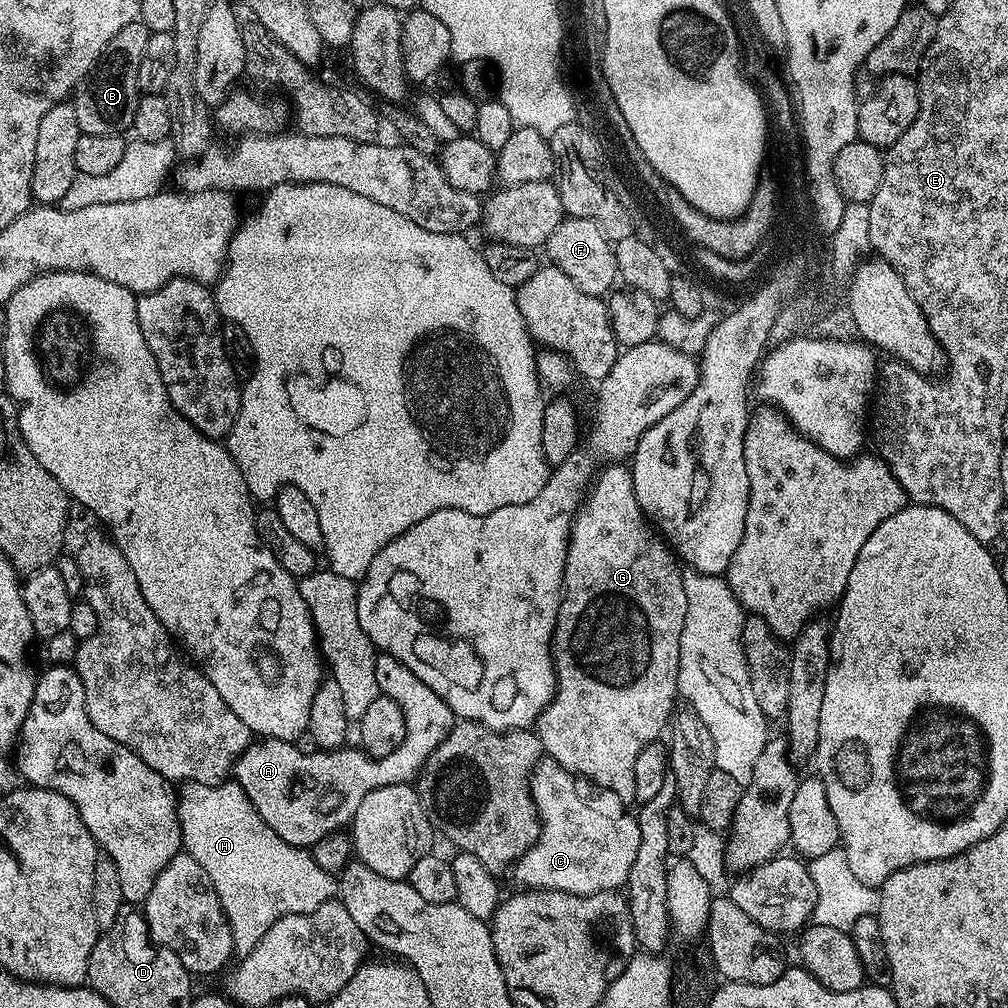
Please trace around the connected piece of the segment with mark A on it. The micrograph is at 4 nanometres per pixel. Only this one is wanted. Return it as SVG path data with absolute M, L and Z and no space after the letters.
M387 654L376 657L375 677L377 690L381 696L389 696L398 702L398 710L406 718L406 734L402 746L394 754L379 758L364 758L360 768L336 768L337 753L319 750L312 754L302 754L295 743L287 740L257 739L236 759L235 783L240 784L258 814L286 842L295 848L311 849L320 839L335 833L336 788L352 806L362 802L370 790L395 784L412 784L424 770L424 763L430 754L450 734L454 717L450 706L441 696L434 694L418 674L413 674L407 666L402 666L398 658Z

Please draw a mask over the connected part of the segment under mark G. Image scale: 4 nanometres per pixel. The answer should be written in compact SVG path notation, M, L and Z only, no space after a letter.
M620 462L609 463L595 477L594 483L589 487L580 505L576 519L572 521L572 539L568 541L568 553L564 563L564 594L560 601L556 628L552 632L551 649L552 662L556 666L556 691L552 693L552 701L544 705L542 714L534 725L534 731L540 737L540 746L546 753L547 759L558 762L569 774L577 778L585 776L586 779L593 780L598 787L609 788L615 799L625 802L635 801L636 798L634 762L638 758L638 754L642 754L642 746L661 739L662 733L669 727L674 715L672 703L678 700L676 683L680 673L680 639L688 609L686 598L690 594L686 584L684 588L684 576L680 573L679 567L681 568L681 565L678 563L673 549L661 539L657 529L649 523L640 508L638 498L634 494L631 467Z

